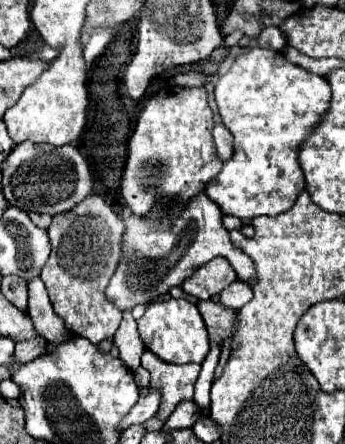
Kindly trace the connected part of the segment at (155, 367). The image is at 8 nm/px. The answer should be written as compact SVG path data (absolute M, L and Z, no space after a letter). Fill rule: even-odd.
M146 350L142 354L142 366L150 372L150 388L162 390L160 394L160 408L156 416L166 422L178 400L192 400L194 382L198 378L198 364L168 364L160 360L154 352ZM184 388L184 394L176 394Z

